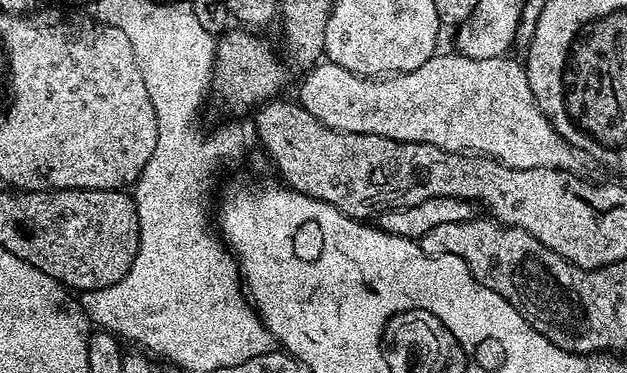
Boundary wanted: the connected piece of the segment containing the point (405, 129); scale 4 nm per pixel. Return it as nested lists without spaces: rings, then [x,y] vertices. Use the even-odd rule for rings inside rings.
[[[437,54],[431,56],[426,62],[422,62],[414,70],[385,74],[379,78],[359,76],[337,64],[320,62],[305,71],[308,73],[305,74],[304,81],[300,84],[298,103],[306,110],[310,110],[310,114],[314,114],[314,118],[318,118],[318,122],[322,122],[325,128],[353,132],[354,134],[378,134],[382,138],[394,138],[395,140],[414,142],[415,144],[433,144],[442,150],[450,150],[451,152],[478,152],[481,156],[494,156],[496,159],[501,160],[503,164],[510,165],[511,168],[561,168],[567,172],[576,172],[579,169],[580,160],[582,161],[581,153],[577,152],[570,142],[566,142],[566,138],[562,138],[558,134],[558,130],[554,130],[554,126],[538,106],[538,102],[530,90],[527,69],[521,61],[519,64],[518,61],[511,60],[511,55],[508,54],[491,56],[490,58],[470,58],[459,54],[451,55]]]

